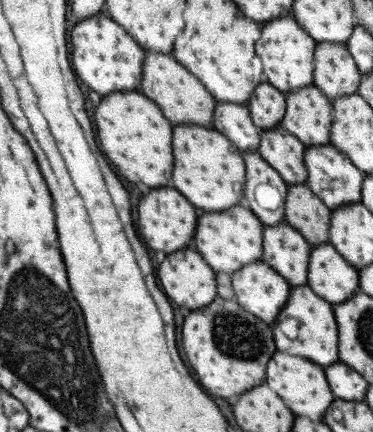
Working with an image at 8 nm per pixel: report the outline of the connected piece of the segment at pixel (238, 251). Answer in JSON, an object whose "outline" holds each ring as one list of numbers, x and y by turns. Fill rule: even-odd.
{"outline":[[237,203,225,211,198,212,196,222,191,244,215,273,222,271,231,275,242,265,261,259,264,226,243,203]]}

